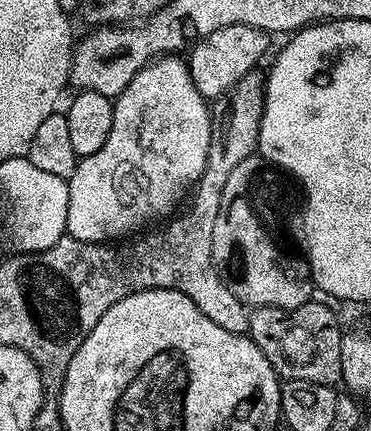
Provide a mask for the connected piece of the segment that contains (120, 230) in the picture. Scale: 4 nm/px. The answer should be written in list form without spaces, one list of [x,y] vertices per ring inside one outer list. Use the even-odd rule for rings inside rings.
[[[166,54],[146,64],[143,70],[139,70],[139,74],[135,74],[135,78],[131,78],[131,82],[127,82],[125,89],[113,100],[113,121],[111,122],[111,134],[107,134],[107,142],[103,142],[103,146],[99,146],[99,150],[95,150],[95,154],[80,157],[73,175],[68,177],[69,201],[67,202],[66,233],[74,240],[82,240],[88,244],[104,244],[120,241],[117,240],[120,236],[129,236],[132,232],[140,233],[142,231],[140,228],[144,226],[145,220],[157,220],[160,216],[172,217],[178,211],[177,203],[184,196],[186,199],[192,193],[197,180],[207,166],[207,154],[215,135],[215,124],[213,128],[213,120],[209,117],[209,108],[205,104],[208,104],[206,97],[199,94],[189,73],[188,63],[180,55]]]

